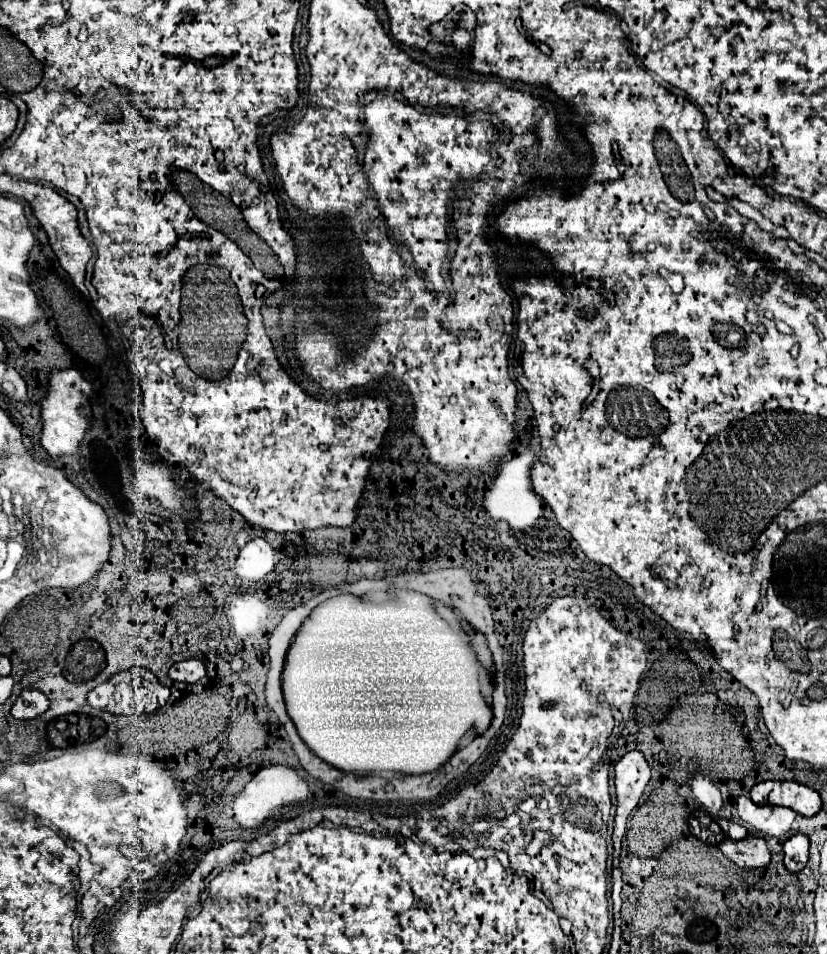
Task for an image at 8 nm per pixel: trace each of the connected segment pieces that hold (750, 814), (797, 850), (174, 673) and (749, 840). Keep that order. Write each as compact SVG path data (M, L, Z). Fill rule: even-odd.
M750 796L738 798L738 816L742 822L750 824L762 836L780 838L790 832L796 812L782 806L758 806L750 800Z
M794 834L784 842L784 866L790 872L800 872L808 862L808 836Z
M196 658L176 662L176 664L172 664L172 668L168 672L168 676L172 680L176 680L176 682L188 682L188 684L198 682L204 674L206 674L206 666L204 666L202 660L196 660Z
M746 836L744 840L726 838L720 850L726 858L744 868L764 868L770 862L770 850L762 836Z

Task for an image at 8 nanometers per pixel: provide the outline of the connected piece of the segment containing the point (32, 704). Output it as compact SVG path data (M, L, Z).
M26 688L26 690L20 692L20 696L16 698L16 702L14 702L10 712L12 712L14 718L28 720L28 718L36 718L42 712L46 712L48 706L50 706L50 702L48 702L48 698L40 690Z

